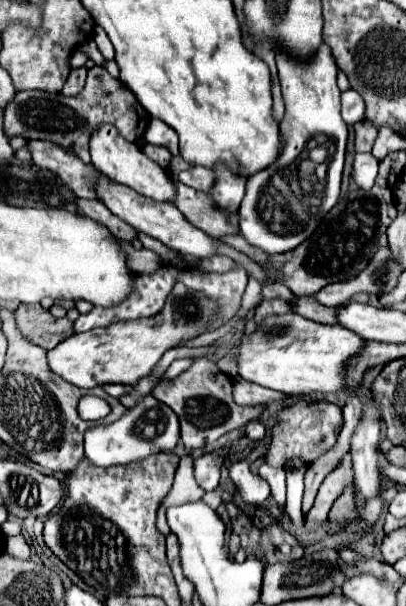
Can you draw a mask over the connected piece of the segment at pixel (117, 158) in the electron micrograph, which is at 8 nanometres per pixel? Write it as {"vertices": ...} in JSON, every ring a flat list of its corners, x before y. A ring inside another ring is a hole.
{"vertices":[[101,123,89,141,89,149,91,149,91,163,97,171,101,171,103,175,107,175,111,181,117,181,121,185,131,187,133,191,137,191,143,197,149,199,157,199,157,201,173,201,175,195,175,187,173,181,169,179,169,175,149,157,145,157,145,153,135,145,125,141,119,133,117,127,111,127,109,123]]}

